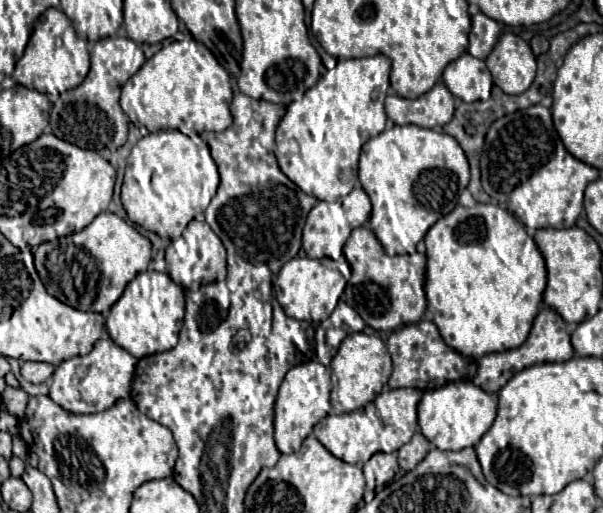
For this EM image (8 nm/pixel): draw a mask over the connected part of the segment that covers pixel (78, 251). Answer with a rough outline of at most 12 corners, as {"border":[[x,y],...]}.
{"border":[[112,212],[40,244],[54,298],[108,316],[150,240]]}

